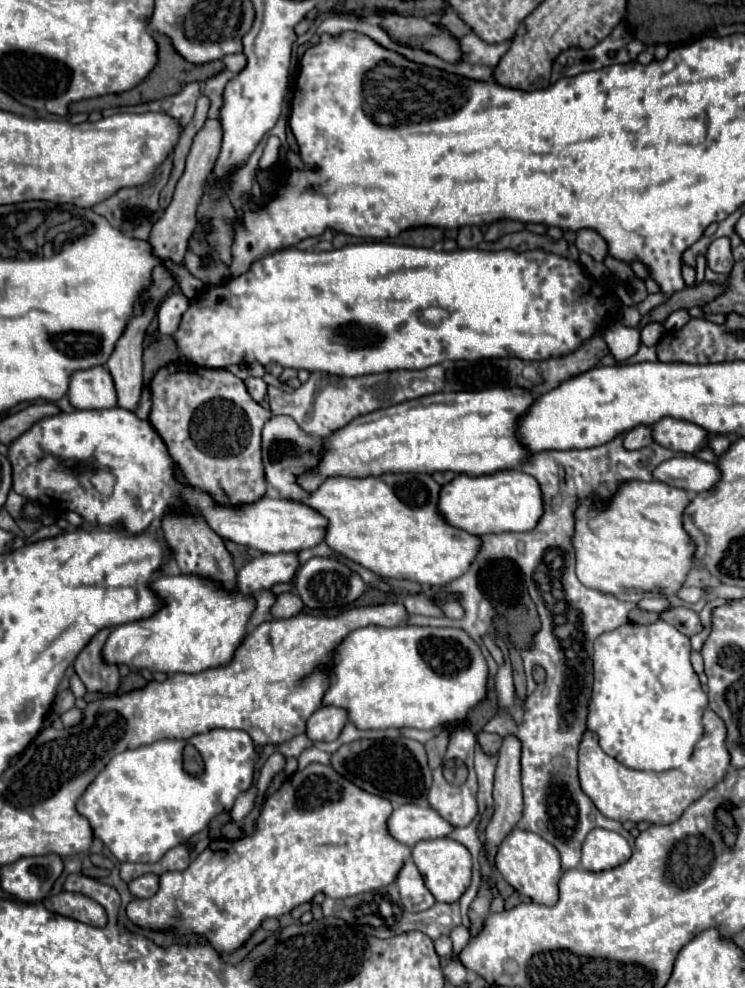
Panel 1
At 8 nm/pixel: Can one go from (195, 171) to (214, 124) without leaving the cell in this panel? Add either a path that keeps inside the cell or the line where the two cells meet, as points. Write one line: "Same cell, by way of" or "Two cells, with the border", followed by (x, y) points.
Same cell, by way of (199, 148)

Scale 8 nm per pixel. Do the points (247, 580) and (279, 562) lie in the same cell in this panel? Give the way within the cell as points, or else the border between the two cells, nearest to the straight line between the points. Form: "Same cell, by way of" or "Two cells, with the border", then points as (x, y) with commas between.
Same cell, by way of (267, 579)

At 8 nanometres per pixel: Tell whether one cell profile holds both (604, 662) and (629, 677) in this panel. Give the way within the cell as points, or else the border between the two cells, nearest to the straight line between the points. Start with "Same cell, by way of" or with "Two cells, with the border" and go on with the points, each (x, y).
Same cell, by way of (616, 672)

